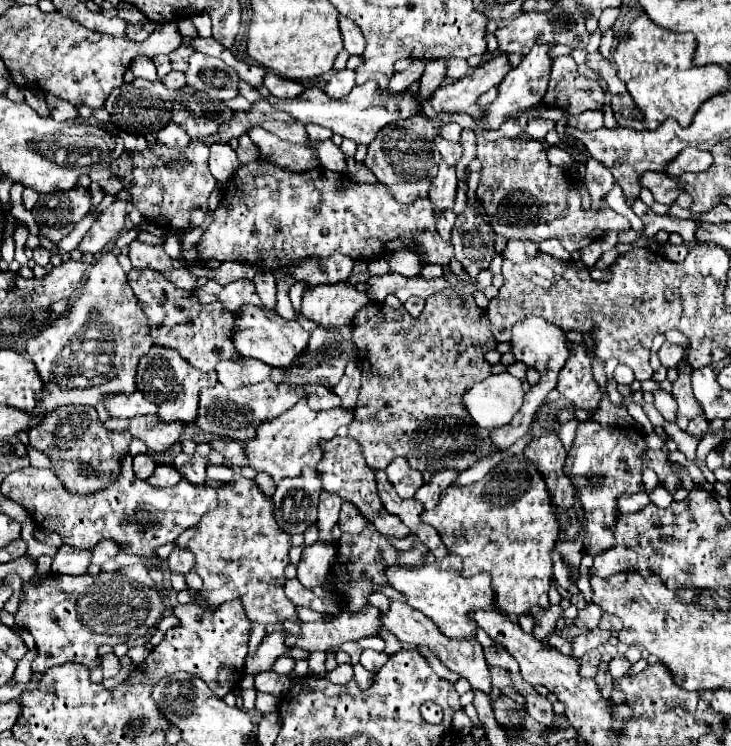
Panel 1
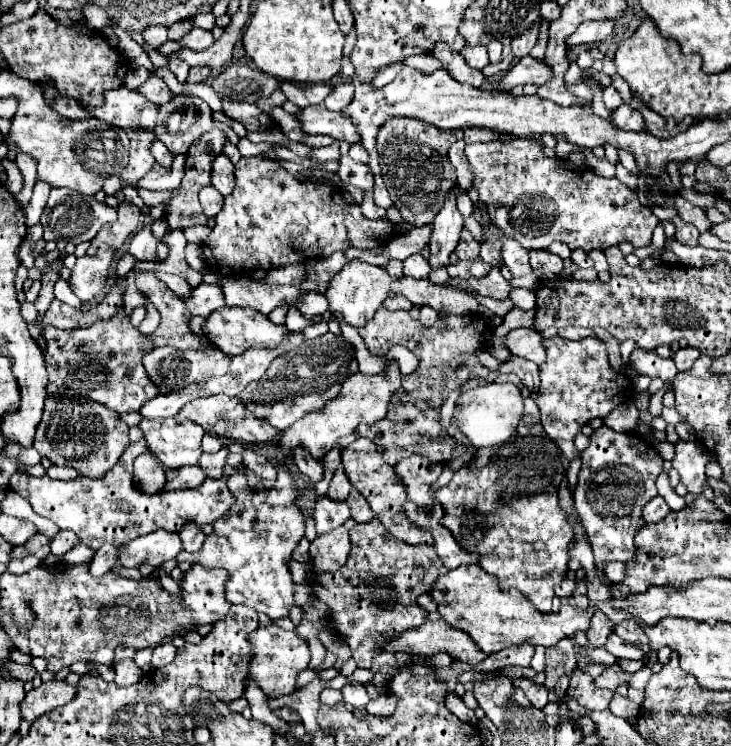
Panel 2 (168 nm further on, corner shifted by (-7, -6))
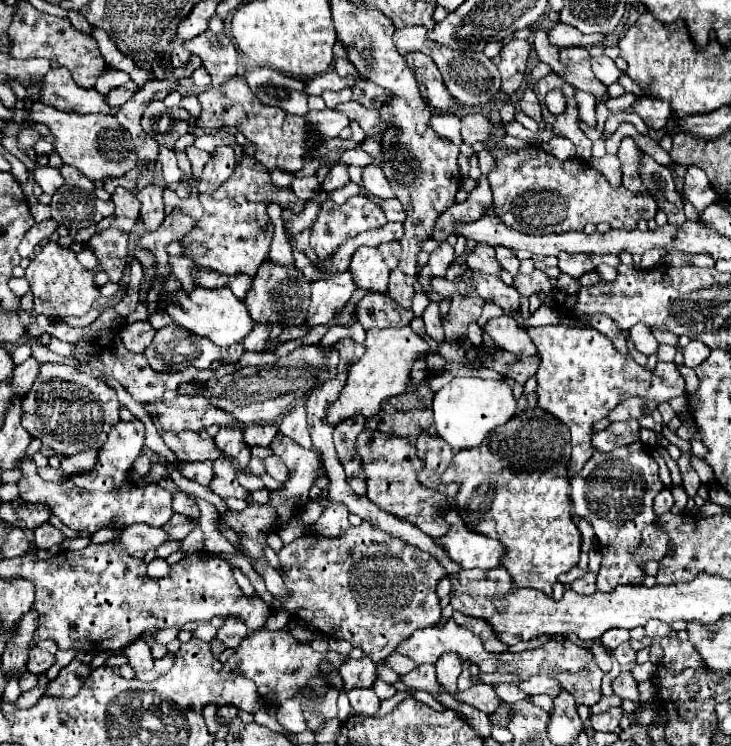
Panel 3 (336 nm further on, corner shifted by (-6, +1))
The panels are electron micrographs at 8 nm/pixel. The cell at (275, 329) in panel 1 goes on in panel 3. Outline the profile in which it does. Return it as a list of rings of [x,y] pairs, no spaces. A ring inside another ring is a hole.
[[[199,285],[193,289],[179,287],[177,291],[169,291],[159,297],[159,309],[171,317],[173,325],[189,329],[191,333],[197,333],[201,337],[209,337],[219,347],[243,343],[243,337],[255,327],[255,321],[251,319],[243,301],[237,299],[225,287],[217,287],[217,289],[205,289]]]

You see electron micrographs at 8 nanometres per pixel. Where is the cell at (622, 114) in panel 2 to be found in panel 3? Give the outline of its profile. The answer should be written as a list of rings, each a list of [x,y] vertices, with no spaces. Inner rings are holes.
[[[643,97],[643,99],[637,99],[637,103],[633,105],[635,113],[647,123],[647,127],[659,131],[663,129],[671,117],[673,117],[673,111],[671,111],[671,105],[663,99],[657,99],[657,97]]]

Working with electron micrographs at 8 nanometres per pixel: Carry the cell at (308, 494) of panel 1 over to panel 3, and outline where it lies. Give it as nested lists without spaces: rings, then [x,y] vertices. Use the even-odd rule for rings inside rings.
[[[299,405],[299,407],[293,407],[279,423],[279,431],[291,439],[295,439],[299,445],[303,447],[311,447],[311,437],[309,437],[309,431],[307,431],[307,413],[305,413],[305,407]]]

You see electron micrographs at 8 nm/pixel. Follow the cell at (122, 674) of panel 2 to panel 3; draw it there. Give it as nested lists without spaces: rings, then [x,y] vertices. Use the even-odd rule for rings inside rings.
[[[137,639],[135,643],[131,643],[129,647],[123,649],[123,653],[129,657],[129,663],[137,669],[137,671],[145,671],[153,667],[153,657],[149,655],[149,647],[147,643],[143,643],[141,639]]]

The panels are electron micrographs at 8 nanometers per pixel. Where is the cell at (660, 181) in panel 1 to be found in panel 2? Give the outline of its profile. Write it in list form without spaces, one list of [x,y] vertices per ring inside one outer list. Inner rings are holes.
[[[674,194],[674,206],[676,206],[678,216],[682,216],[684,222],[694,224],[700,232],[706,232],[706,230],[710,228],[710,222],[706,220],[704,210],[698,208],[698,206],[694,206],[694,204],[690,204],[690,202],[684,200],[680,194]]]

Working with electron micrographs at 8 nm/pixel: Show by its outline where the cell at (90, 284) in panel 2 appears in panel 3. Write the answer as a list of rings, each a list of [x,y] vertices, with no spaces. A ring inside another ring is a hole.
[[[107,229],[91,239],[99,267],[109,275],[111,281],[119,283],[129,263],[129,235],[119,229]]]

